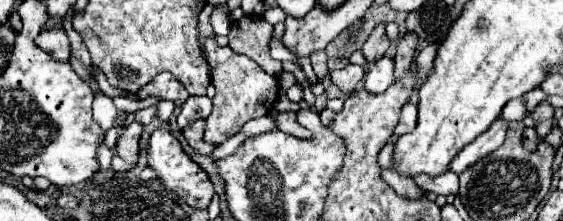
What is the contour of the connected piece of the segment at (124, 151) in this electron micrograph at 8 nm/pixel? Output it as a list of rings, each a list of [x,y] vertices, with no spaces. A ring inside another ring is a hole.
[[[134,121],[130,123],[124,133],[118,139],[116,145],[116,153],[128,161],[128,163],[136,163],[138,161],[138,153],[140,153],[140,135],[142,135],[142,123]]]

